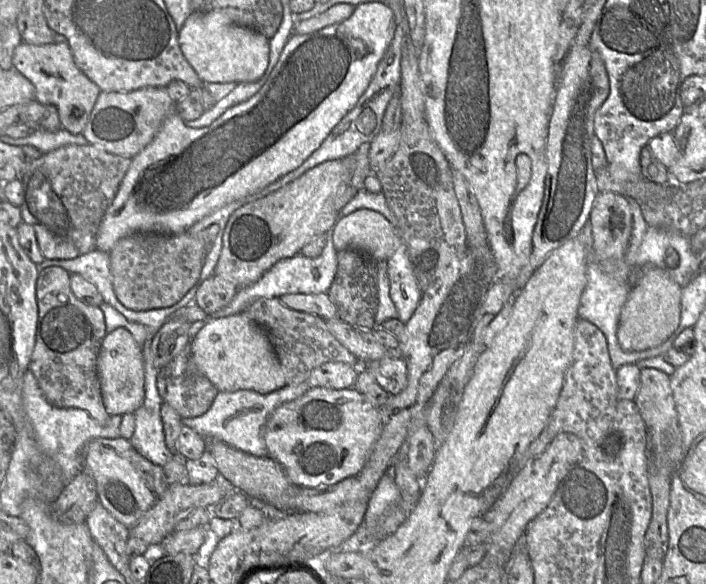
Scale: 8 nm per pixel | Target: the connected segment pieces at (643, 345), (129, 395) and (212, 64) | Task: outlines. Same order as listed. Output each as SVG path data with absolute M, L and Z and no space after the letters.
M658 267L643 268L622 306L617 339L624 351L638 352L665 342L677 329L681 318L682 287Z
M116 328L108 332L99 349L97 376L100 383L104 408L111 415L134 413L144 400L144 356L140 347L124 328Z
M193 11L178 32L180 50L203 83L243 83L259 79L267 68L269 39L234 23L219 11Z

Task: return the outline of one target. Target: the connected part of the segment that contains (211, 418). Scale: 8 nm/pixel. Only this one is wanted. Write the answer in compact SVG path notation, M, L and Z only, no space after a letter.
M303 382L298 385L286 385L267 394L251 390L218 391L210 408L204 414L181 418L181 424L192 428L204 438L214 437L253 456L265 457L268 456L268 450L263 432L269 415L281 404L301 397L310 389L309 384Z

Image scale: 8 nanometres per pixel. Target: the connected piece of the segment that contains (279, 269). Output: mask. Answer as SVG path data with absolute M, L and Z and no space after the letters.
M332 229L327 233L326 245L320 256L317 258L307 258L301 254L291 258L284 258L276 262L267 270L255 283L239 288L232 301L216 313L207 315L195 303L190 303L174 313L174 317L182 317L190 323L208 318L222 318L233 314L241 313L250 303L259 298L278 298L285 294L319 294L327 293L336 272L337 272L337 251L334 248Z

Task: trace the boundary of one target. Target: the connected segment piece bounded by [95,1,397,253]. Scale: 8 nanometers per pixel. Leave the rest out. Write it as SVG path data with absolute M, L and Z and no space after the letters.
M368 1L355 6L352 15L339 23L329 25L309 34L293 33L262 88L250 99L226 110L210 125L199 129L189 128L176 113L170 114L162 123L152 141L131 158L117 193L100 223L95 248L109 253L122 238L136 233L175 235L186 232L193 224L217 209L268 186L281 176L299 167L325 140L338 122L355 106L367 89L377 66L391 43L397 27L394 12L382 1Z

